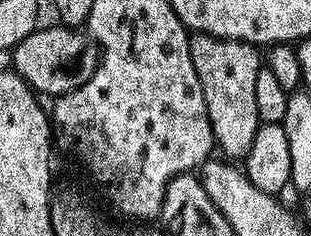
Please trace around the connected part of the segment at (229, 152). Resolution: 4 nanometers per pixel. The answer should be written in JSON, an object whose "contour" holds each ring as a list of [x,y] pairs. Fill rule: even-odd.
{"contour":[[[192,32],[190,38],[193,67],[197,71],[197,79],[201,79],[201,91],[205,95],[205,107],[209,111],[209,123],[213,127],[218,152],[223,152],[220,154],[227,159],[246,158],[261,124],[257,115],[257,95],[253,92],[257,88],[257,75],[261,68],[260,50],[246,41],[229,41],[222,37],[211,37],[208,33]]]}

